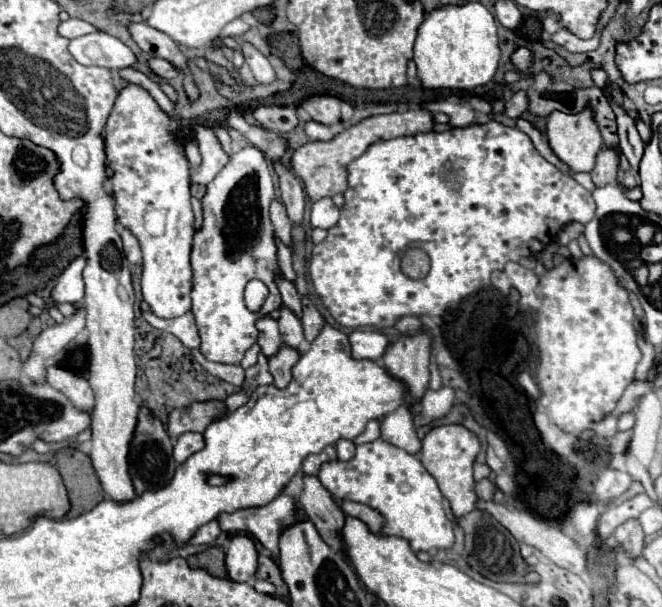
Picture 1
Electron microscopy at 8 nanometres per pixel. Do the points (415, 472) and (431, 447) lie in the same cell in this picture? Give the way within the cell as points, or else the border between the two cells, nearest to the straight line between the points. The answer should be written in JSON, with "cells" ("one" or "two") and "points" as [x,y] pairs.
{"cells":"two","points":[[419,455],[424,468],[428,470],[438,483],[438,488],[445,500]]}

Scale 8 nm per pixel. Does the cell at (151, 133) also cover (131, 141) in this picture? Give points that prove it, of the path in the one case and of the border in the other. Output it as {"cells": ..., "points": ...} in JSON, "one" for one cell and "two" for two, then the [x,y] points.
{"cells":"one","points":[[143,146]]}

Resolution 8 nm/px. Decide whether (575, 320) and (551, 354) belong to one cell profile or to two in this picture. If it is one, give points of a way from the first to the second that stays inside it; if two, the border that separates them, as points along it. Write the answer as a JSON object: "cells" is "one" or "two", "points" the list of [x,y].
{"cells":"one","points":[[565,350]]}

